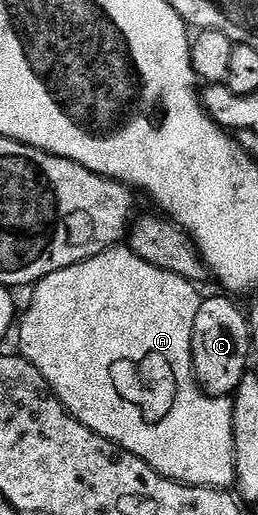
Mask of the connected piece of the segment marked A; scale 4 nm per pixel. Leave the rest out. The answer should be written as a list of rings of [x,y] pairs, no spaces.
[[[114,247],[106,253],[95,255],[78,265],[67,267],[63,271],[55,271],[37,282],[32,290],[33,298],[29,301],[29,310],[25,318],[20,318],[21,349],[20,356],[26,357],[31,364],[47,379],[53,393],[65,404],[65,410],[79,423],[83,423],[95,435],[103,435],[111,443],[131,451],[143,463],[147,463],[159,475],[169,481],[177,481],[181,485],[206,485],[209,489],[228,490],[236,482],[235,459],[233,458],[233,403],[228,397],[208,397],[197,384],[197,376],[193,374],[193,332],[195,331],[195,315],[199,315],[199,307],[203,300],[197,294],[198,286],[185,277],[175,275],[171,271],[163,271],[135,255],[128,247]]]

